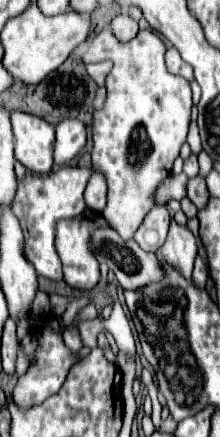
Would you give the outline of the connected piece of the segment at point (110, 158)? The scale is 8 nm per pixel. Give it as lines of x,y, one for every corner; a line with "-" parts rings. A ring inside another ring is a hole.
140,30
138,36
132,42
126,42
130,46
132,56
126,60
116,60
112,72
106,78
108,98
102,110
94,112
92,122
92,170
98,170
108,184
108,204
102,210
102,216
110,222
110,226
116,228
116,232
130,240
148,210
154,206
152,192
156,186
170,174
172,162
178,158
182,144
188,136
190,126
190,110
192,110
192,90
188,80
178,78
166,70
164,64
164,52
166,46
158,38
158,34
150,30

